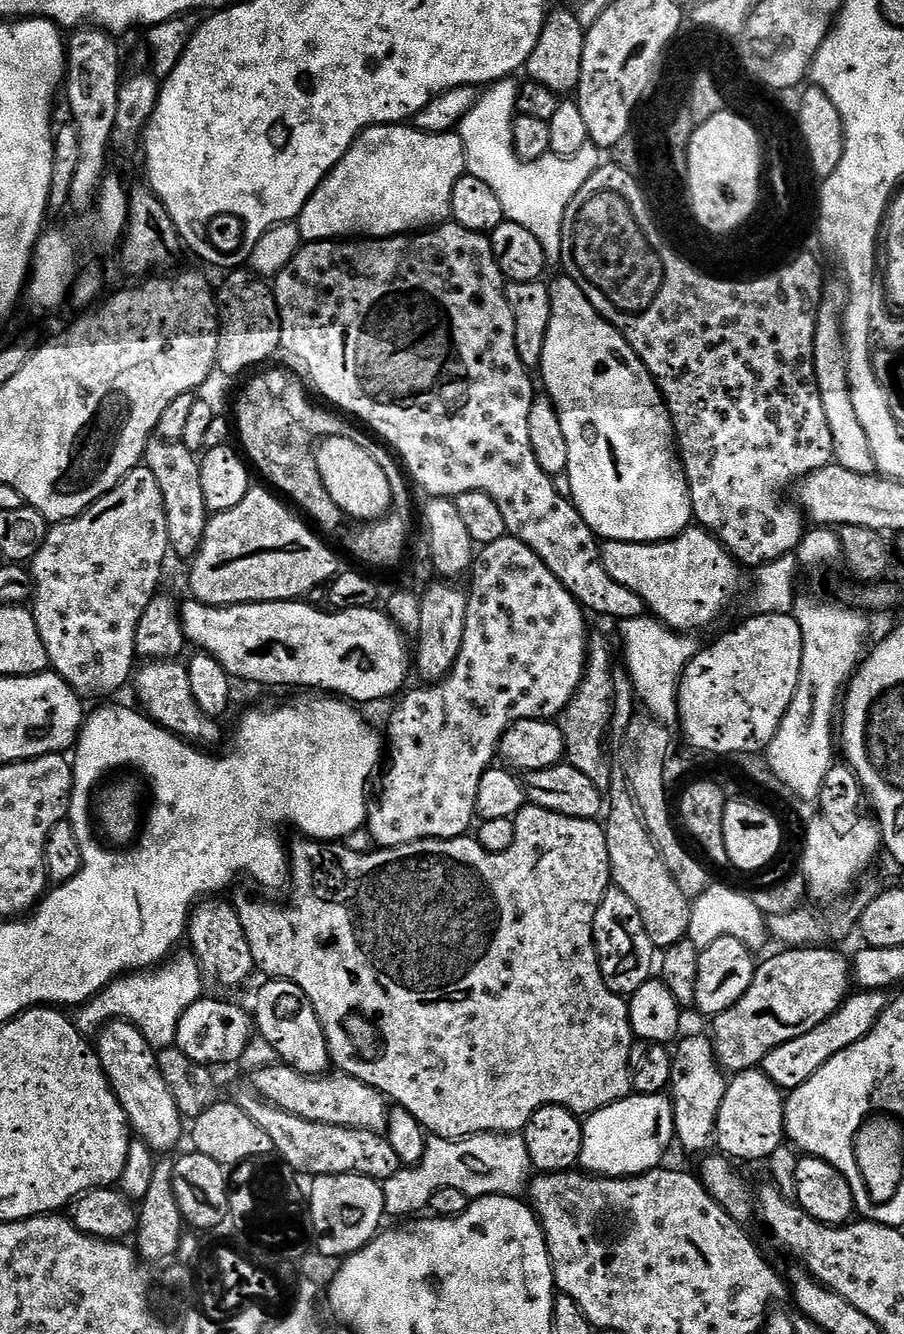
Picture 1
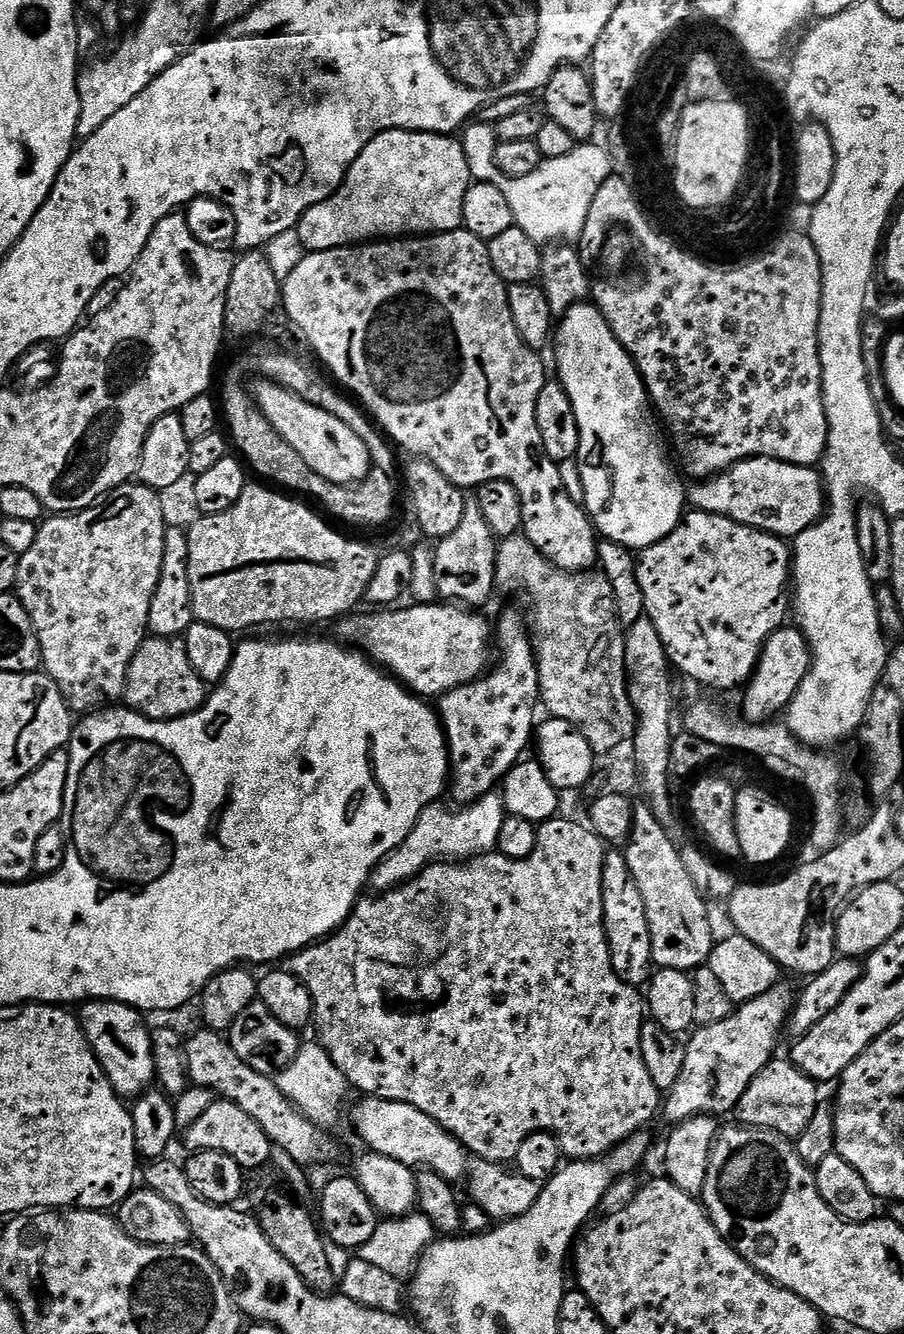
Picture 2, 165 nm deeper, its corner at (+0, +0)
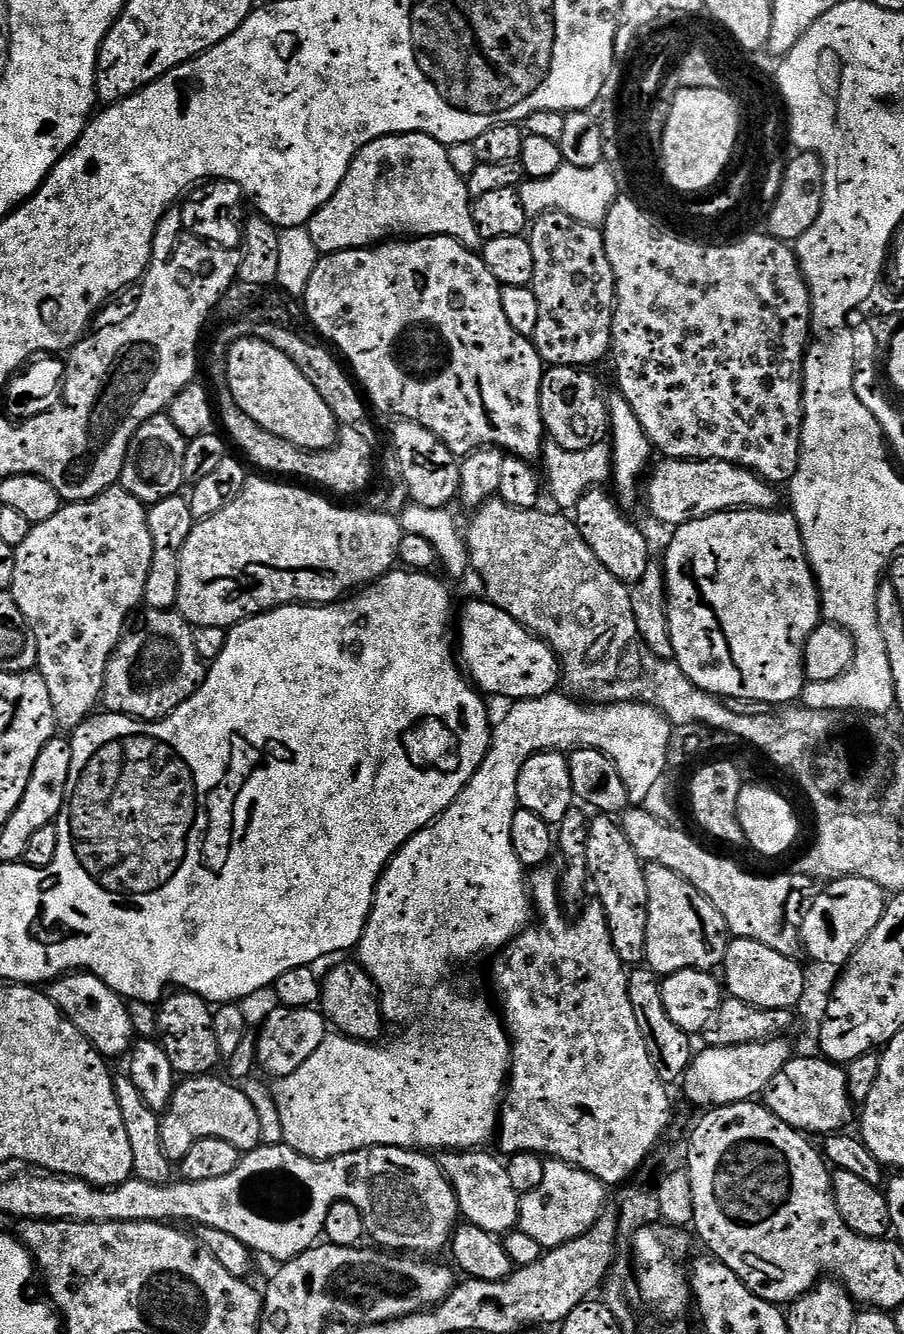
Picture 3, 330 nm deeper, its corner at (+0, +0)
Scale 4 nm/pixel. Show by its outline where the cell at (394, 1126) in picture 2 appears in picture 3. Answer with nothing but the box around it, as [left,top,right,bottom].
[438,1150,521,1234]

